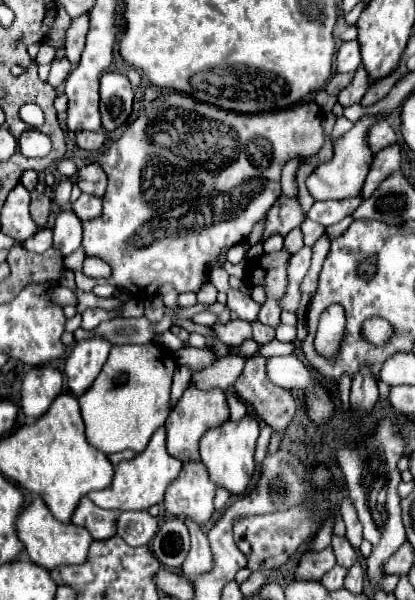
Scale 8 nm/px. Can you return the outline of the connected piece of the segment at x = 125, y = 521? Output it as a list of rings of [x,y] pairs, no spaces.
[[[122,512],[118,518],[118,534],[126,544],[146,546],[158,530],[158,520],[148,512]]]

